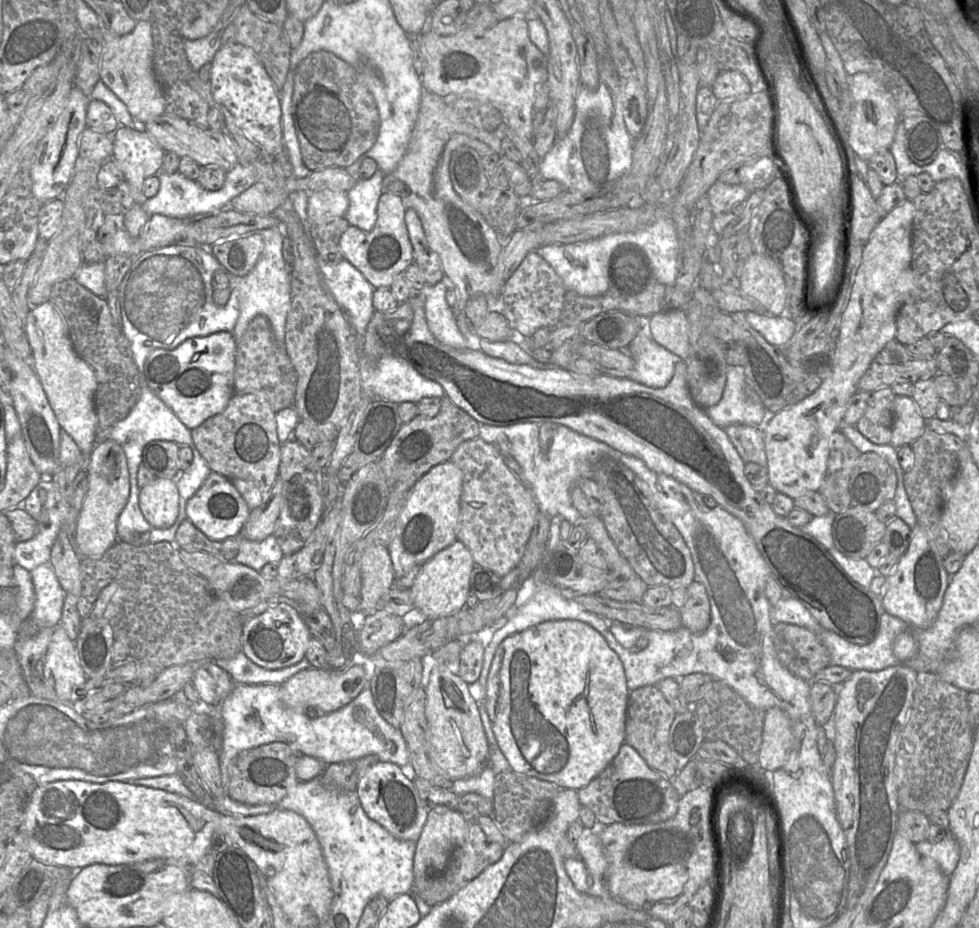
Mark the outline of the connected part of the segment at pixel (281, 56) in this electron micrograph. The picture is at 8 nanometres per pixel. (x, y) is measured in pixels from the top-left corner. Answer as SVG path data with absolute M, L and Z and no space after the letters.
M247 4L241 6L232 23L236 29L236 41L257 54L280 92L287 78L293 51L283 26L260 18Z

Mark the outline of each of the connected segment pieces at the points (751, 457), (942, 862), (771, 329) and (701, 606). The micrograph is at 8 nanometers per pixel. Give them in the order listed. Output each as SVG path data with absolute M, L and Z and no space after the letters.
M730 425L724 428L745 464L754 462L766 467L764 431L747 425Z
M949 831L940 842L922 841L916 843L915 846L920 855L933 859L946 876L954 872L960 858L960 847Z
M744 312L746 320L771 345L785 347L795 332L797 323L787 317L768 313Z
M694 580L687 587L684 606L680 609L682 626L694 633L703 633L711 621L711 606L702 583Z

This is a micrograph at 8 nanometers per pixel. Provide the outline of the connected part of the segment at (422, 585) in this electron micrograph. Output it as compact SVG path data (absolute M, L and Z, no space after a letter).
M458 539L421 565L411 588L415 608L427 618L451 616L466 607L470 593L470 575L475 562L470 550Z

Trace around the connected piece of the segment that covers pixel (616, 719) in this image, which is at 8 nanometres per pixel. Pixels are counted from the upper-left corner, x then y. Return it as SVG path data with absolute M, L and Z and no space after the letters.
M550 620L505 638L497 647L487 680L486 709L497 744L509 763L510 771L551 782L560 789L579 790L612 762L625 742L629 693L623 664L600 632L579 620Z

